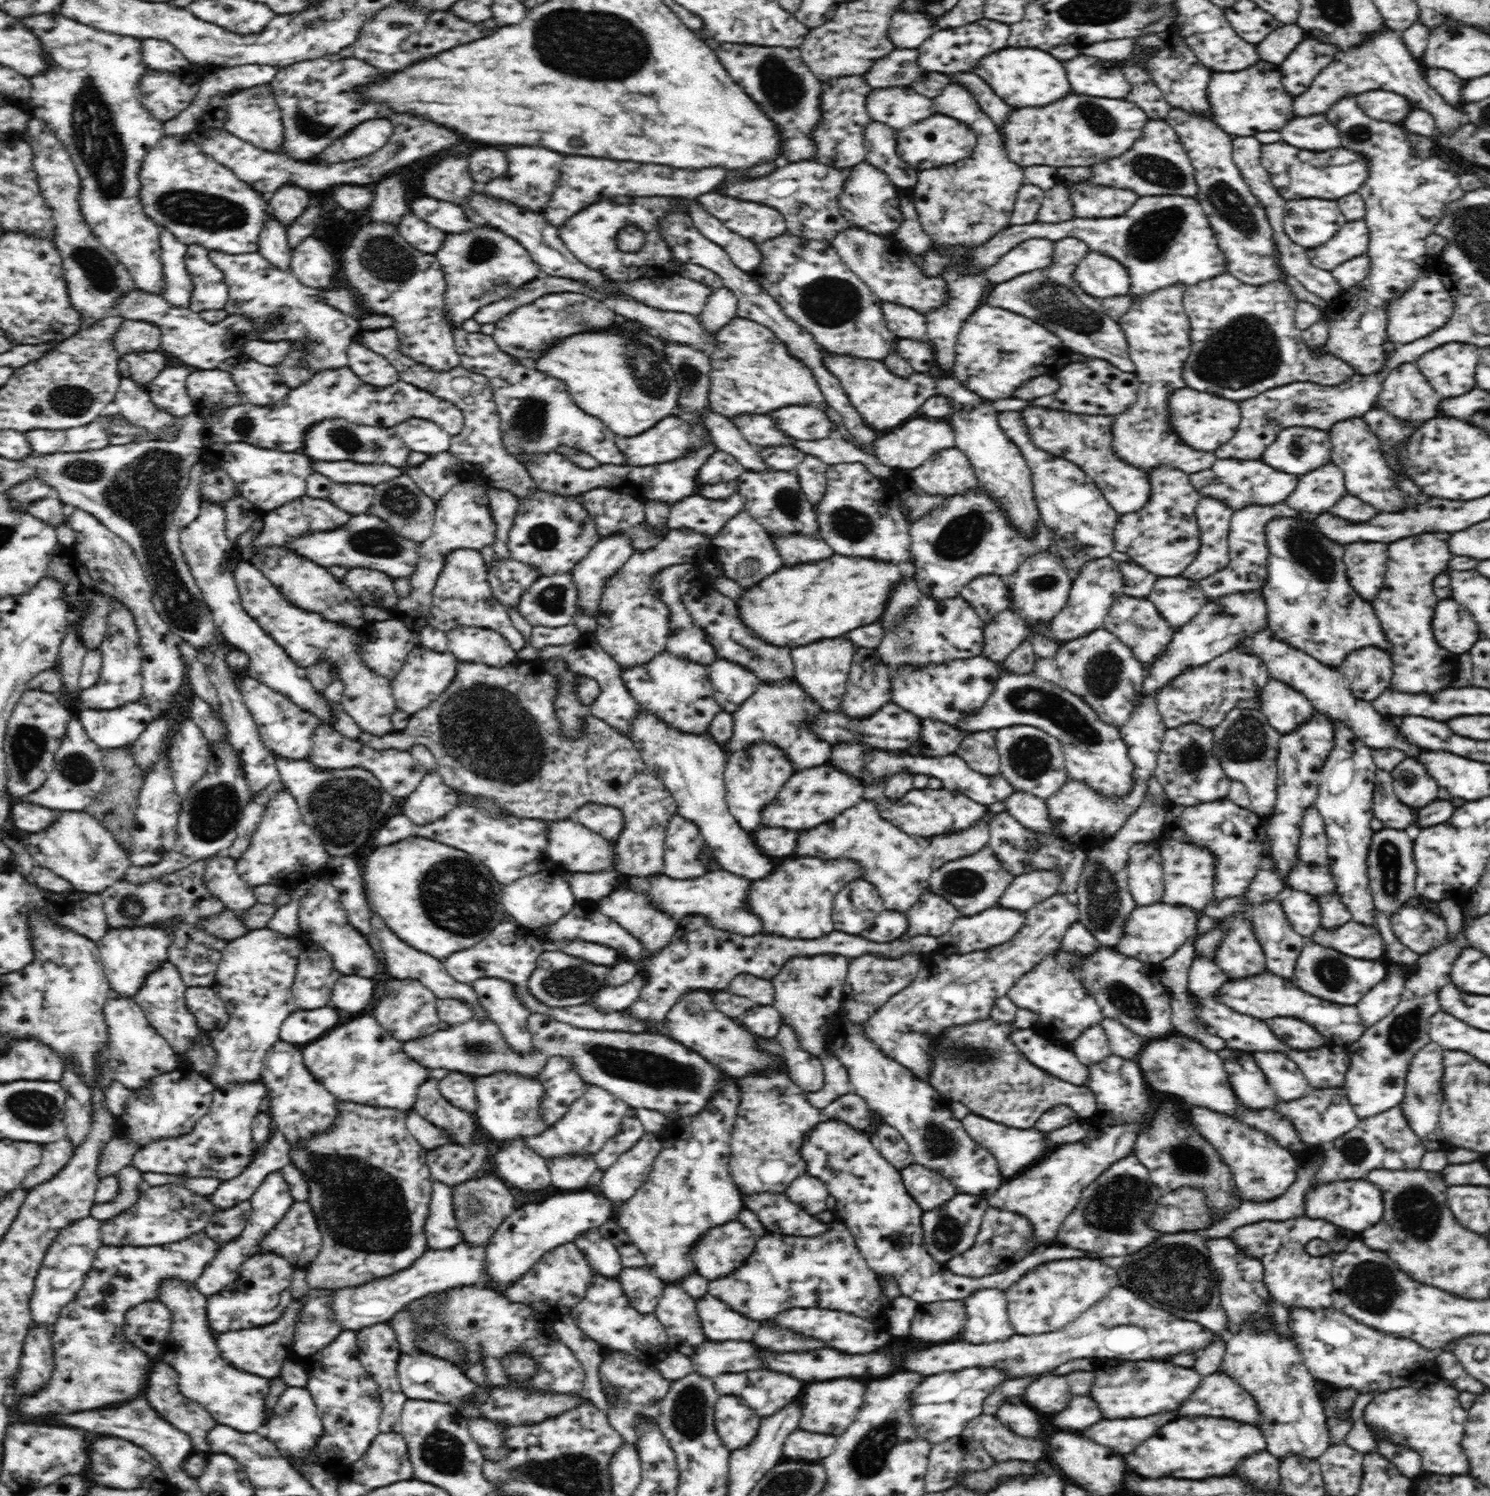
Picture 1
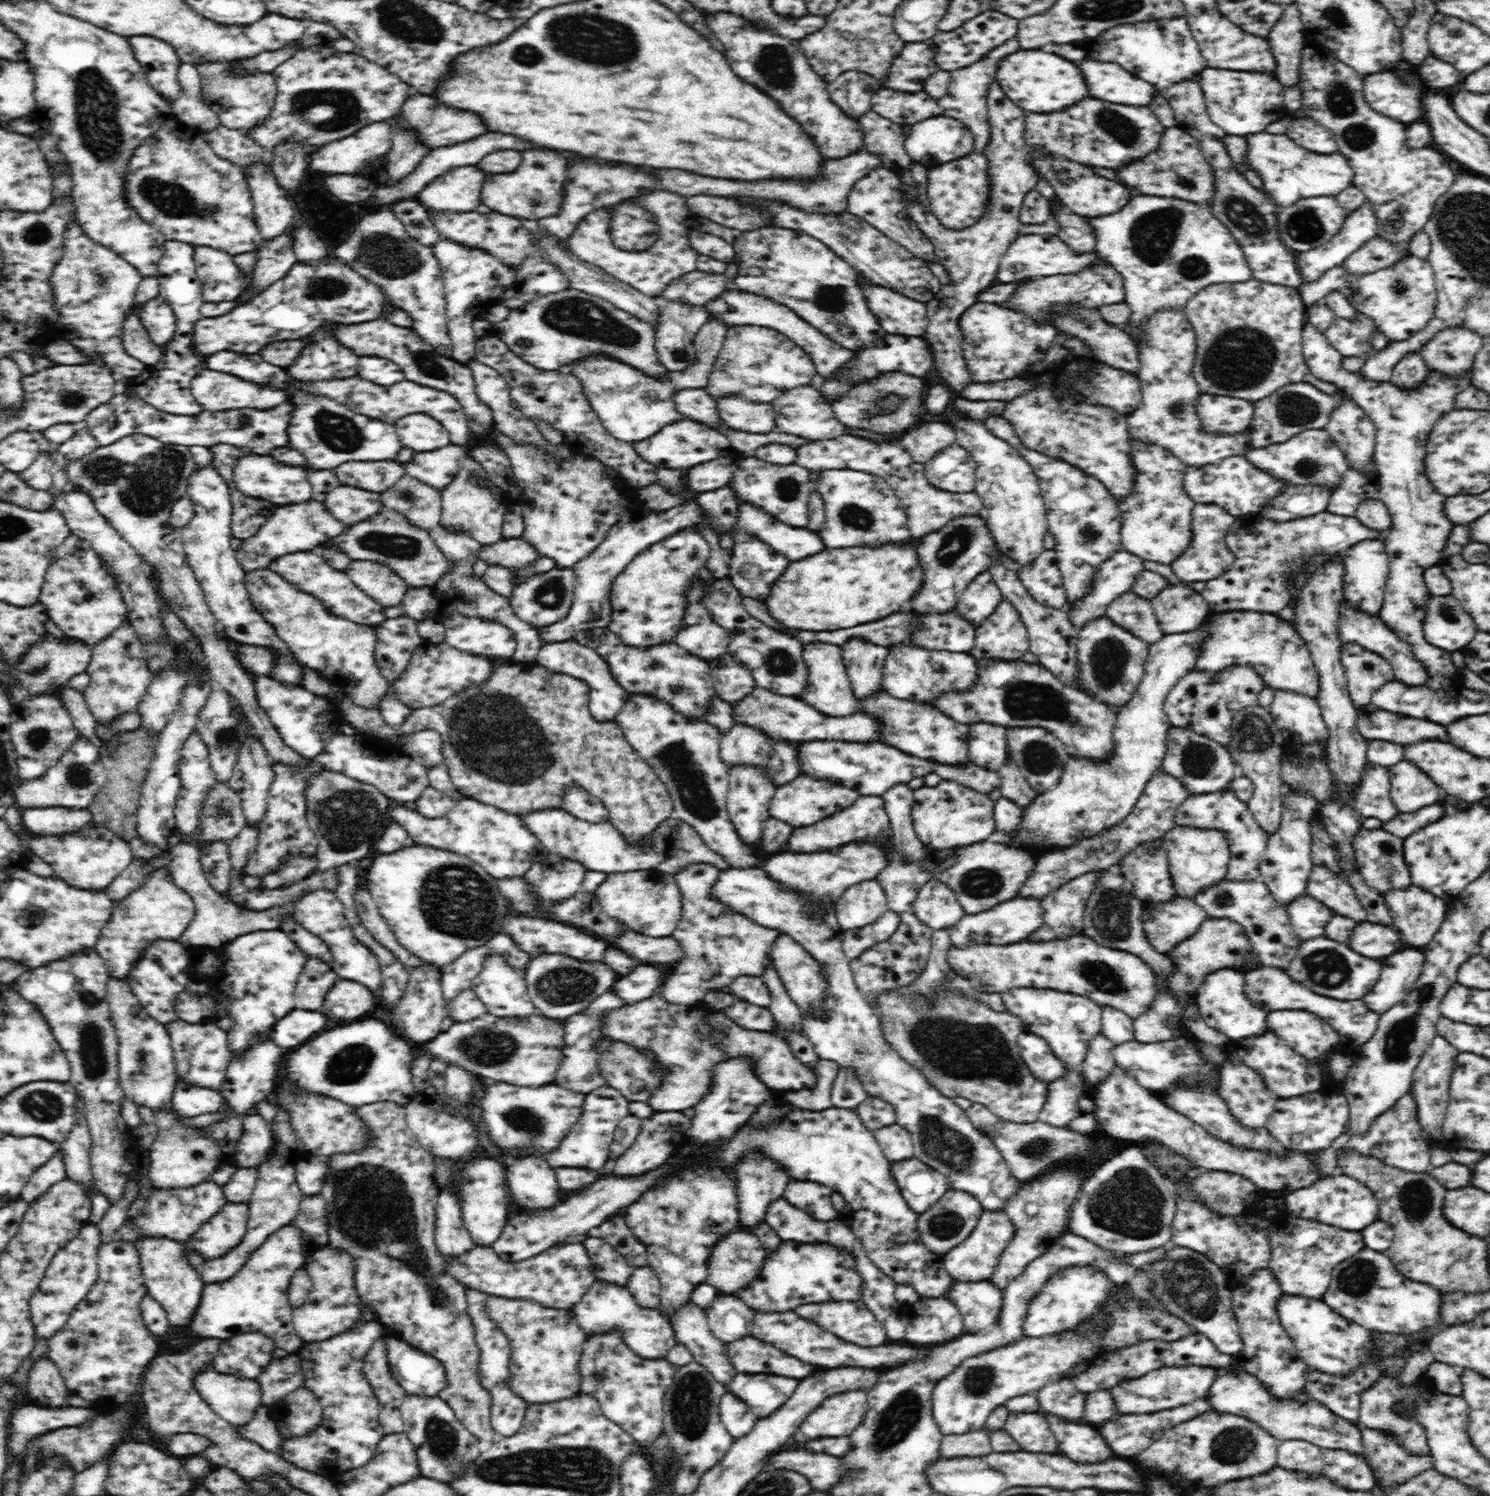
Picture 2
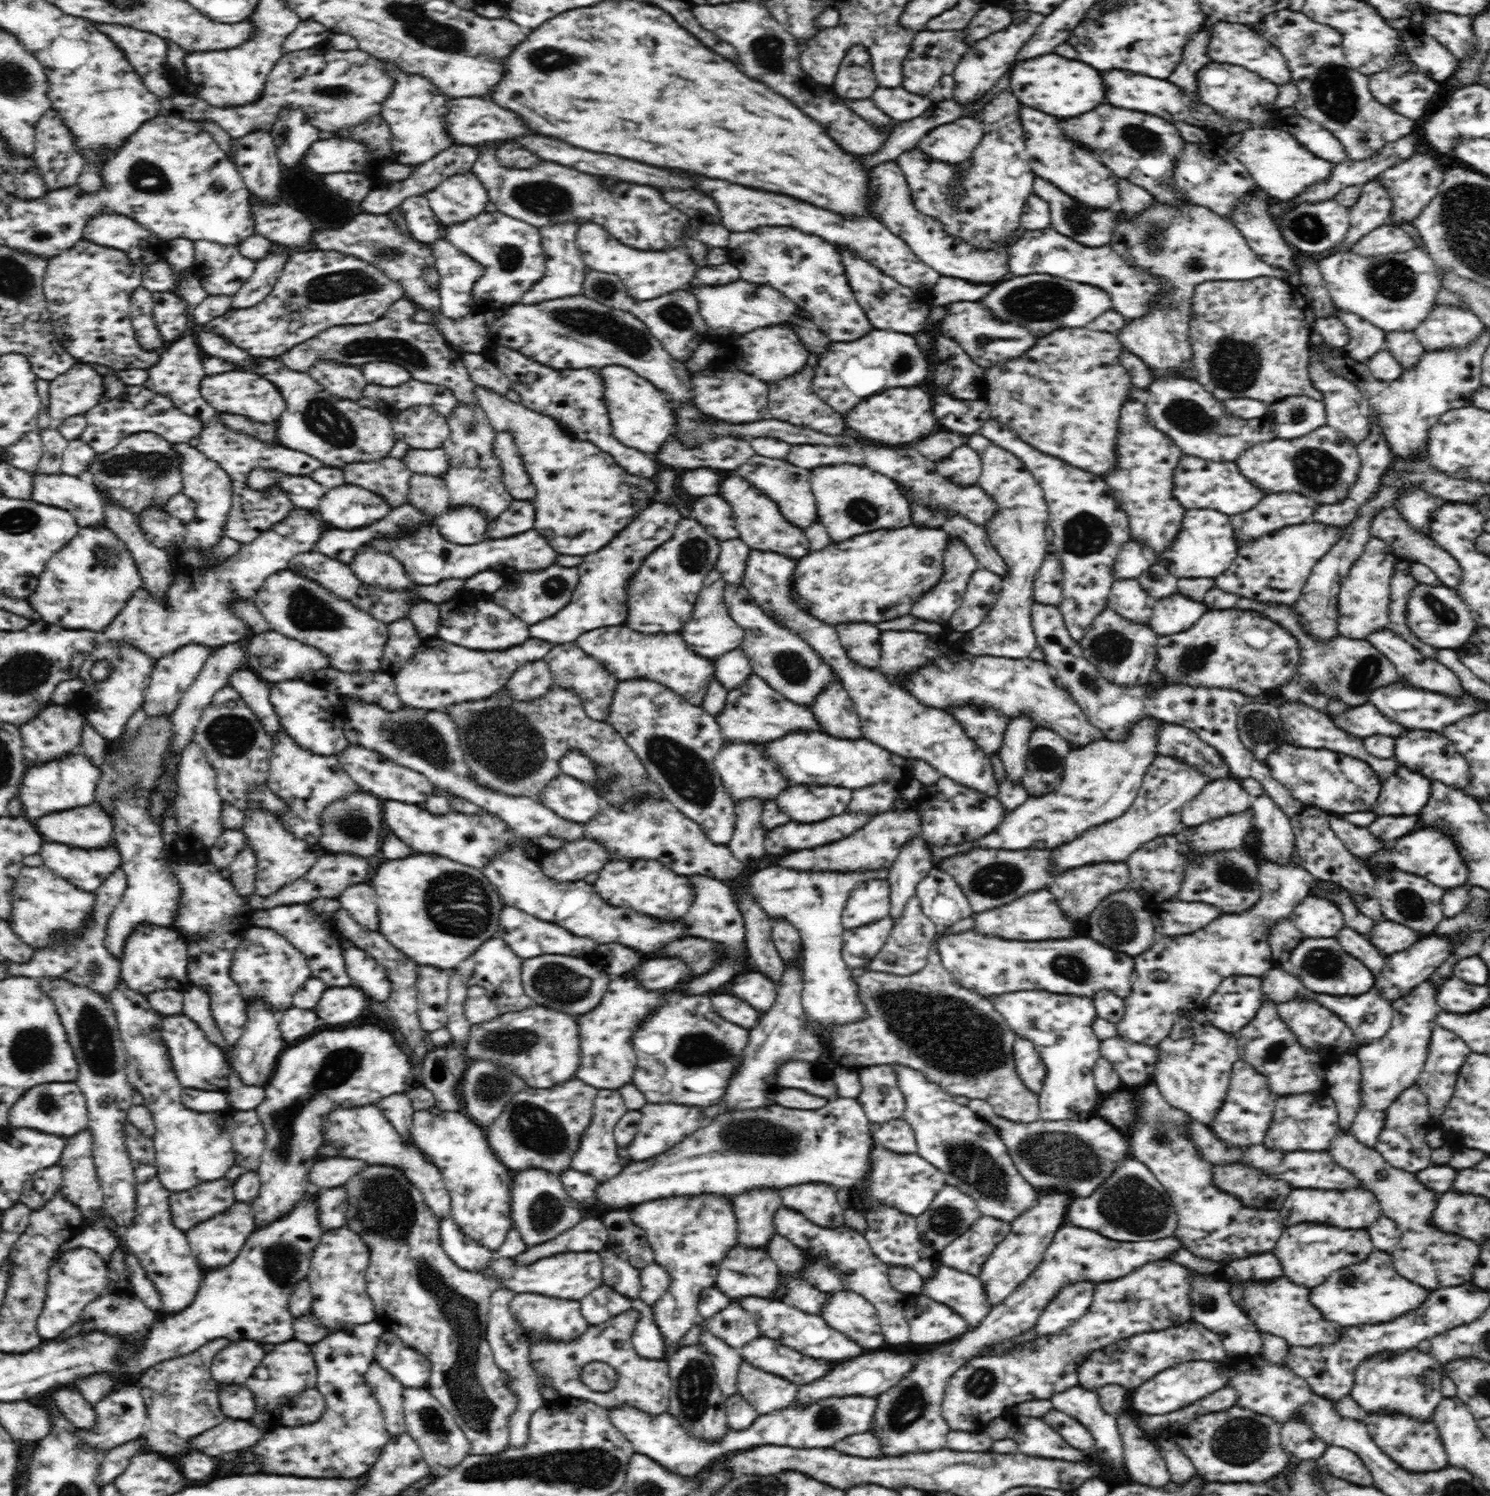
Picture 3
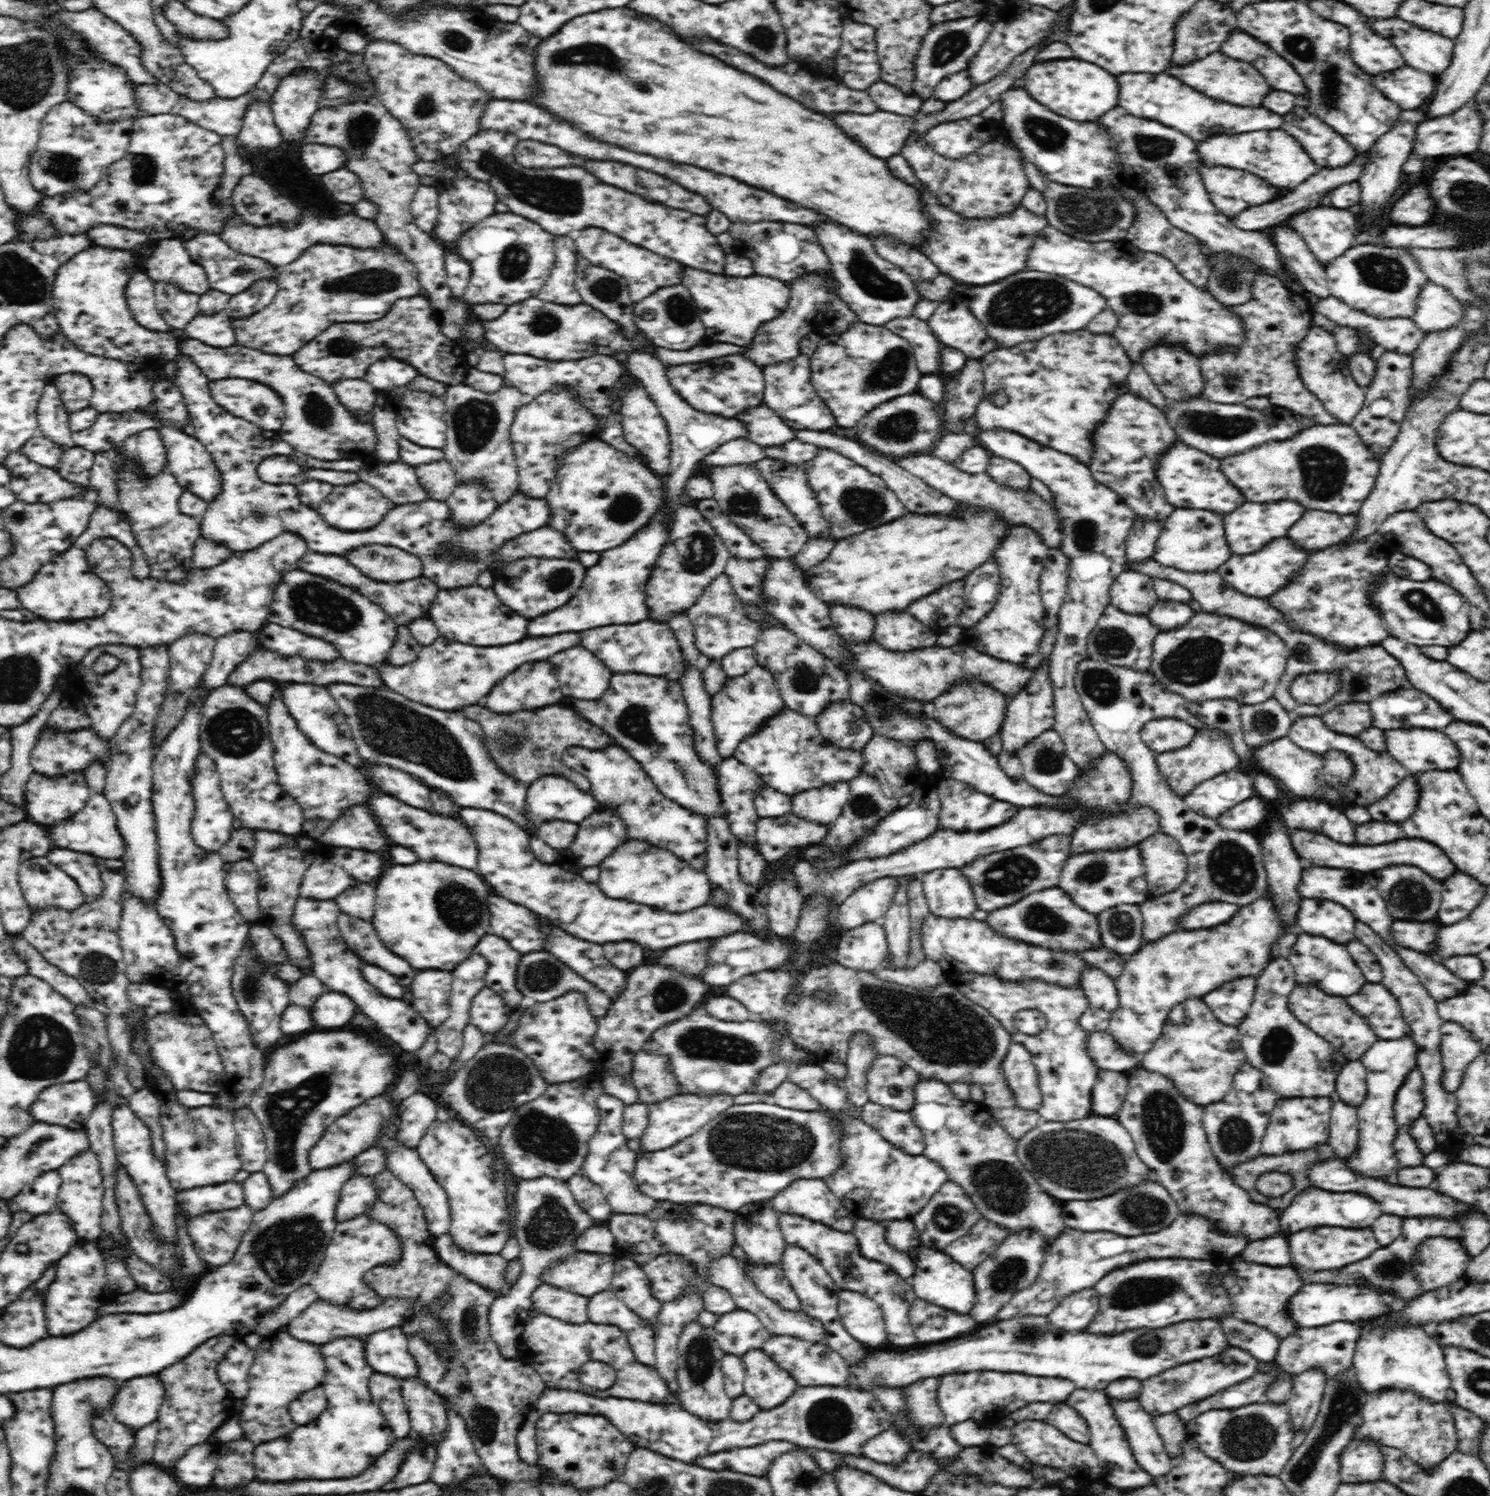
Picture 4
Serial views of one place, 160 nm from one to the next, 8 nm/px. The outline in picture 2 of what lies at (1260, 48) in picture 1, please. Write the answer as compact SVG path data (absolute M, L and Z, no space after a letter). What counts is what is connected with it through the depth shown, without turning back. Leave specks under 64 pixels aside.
M1294 2L1285 6L1282 16L1275 22L1270 34L1266 37L1270 42L1270 48L1272 48L1272 54L1276 58L1276 74L1278 74L1278 80L1288 88L1288 86L1294 86L1298 84L1299 70L1301 64L1301 50L1304 47L1303 38L1306 28L1301 21L1298 7Z

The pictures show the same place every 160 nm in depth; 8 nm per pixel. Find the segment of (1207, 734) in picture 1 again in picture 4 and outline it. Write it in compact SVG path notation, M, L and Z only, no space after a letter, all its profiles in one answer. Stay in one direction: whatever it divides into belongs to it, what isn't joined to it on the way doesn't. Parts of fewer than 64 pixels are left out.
M1156 718L1142 726L1140 736L1147 747L1159 754L1188 746L1196 732L1184 720Z

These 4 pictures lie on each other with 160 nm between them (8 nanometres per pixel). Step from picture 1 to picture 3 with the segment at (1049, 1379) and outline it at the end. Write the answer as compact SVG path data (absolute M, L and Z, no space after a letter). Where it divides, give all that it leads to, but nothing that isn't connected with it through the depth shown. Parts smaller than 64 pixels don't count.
M1074 1386L1074 1388L1070 1388L1070 1390L1064 1390L1062 1394L1054 1394L1054 1398L1050 1398L1050 1400L1052 1400L1052 1404L1054 1404L1056 1410L1060 1410L1060 1412L1072 1416L1074 1420L1078 1420L1080 1424L1084 1424L1084 1426L1092 1432L1092 1436L1098 1440L1098 1444L1096 1444L1096 1454L1094 1454L1096 1460L1104 1462L1114 1474L1118 1474L1118 1478L1130 1480L1130 1476L1128 1476L1128 1472L1126 1472L1126 1468L1124 1468L1122 1438L1120 1438L1120 1432L1118 1432L1118 1428L1116 1428L1118 1422L1116 1422L1114 1416L1104 1414L1104 1412L1100 1410L1098 1394L1096 1394L1096 1392L1090 1392L1090 1390L1084 1390L1084 1388L1080 1388L1080 1386Z

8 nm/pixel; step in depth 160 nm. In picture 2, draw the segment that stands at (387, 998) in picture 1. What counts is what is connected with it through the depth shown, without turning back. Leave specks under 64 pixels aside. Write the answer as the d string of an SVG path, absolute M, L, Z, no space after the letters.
M422 964L418 968L412 969L403 996L404 998L399 1000L398 1007L392 1008L390 1018L392 1018L394 1026L402 1028L404 1038L414 1040L418 1046L440 1034L442 1020L447 1017L440 968L430 964Z

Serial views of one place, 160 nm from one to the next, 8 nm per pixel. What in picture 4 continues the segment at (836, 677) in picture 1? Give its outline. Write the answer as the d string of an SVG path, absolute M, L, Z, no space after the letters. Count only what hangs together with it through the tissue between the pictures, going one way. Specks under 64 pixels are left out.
M852 701L829 704L814 719L822 736L840 749L862 750L874 736L863 707Z

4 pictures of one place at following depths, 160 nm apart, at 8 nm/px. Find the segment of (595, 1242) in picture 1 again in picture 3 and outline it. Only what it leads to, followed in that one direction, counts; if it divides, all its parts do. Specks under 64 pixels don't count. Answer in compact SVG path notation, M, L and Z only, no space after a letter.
M600 1250L602 1256L602 1277L605 1285L610 1286L615 1292L630 1299L640 1297L641 1270L631 1266L629 1262L616 1256L614 1250Z

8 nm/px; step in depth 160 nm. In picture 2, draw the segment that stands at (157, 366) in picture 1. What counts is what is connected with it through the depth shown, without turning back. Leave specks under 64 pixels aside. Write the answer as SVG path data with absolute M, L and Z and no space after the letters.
M134 308L131 316L126 318L122 332L122 346L130 357L144 363L146 367L154 366L163 358L164 350L150 340L150 334L142 325L140 311Z

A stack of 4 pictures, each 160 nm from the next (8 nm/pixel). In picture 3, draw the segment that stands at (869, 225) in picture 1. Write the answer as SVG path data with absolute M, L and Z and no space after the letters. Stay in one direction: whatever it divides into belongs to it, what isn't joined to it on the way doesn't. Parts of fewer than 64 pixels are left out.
M896 161L884 162L870 172L870 192L874 194L874 198L870 202L872 216L877 221L880 220L892 234L899 236L924 264L941 275L985 285L1002 280L1009 272L1008 246L1018 241L1023 235L1022 232L1025 233L1026 230L1021 228L1014 230L1010 234L1010 238L1006 242L1002 242L1002 246L996 250L988 250L988 252L976 250L964 238L954 238L953 234L948 234L945 231L945 226L937 218L916 212L914 202L912 202L912 194L908 190L906 180L904 180L904 173L896 164Z

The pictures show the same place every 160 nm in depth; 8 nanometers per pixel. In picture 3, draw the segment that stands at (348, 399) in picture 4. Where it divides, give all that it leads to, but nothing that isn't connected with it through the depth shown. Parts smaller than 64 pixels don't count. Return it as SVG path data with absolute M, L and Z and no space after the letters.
M318 360L307 373L328 392L350 400L358 400L367 385L358 366L344 366L331 360Z

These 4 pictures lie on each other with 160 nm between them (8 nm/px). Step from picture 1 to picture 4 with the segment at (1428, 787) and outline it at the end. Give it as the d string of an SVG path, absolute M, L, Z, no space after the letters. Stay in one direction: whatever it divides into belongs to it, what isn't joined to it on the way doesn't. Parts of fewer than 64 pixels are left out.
M1408 774L1386 798L1378 800L1378 804L1370 804L1368 812L1372 814L1374 820L1404 822L1416 810L1418 798L1417 778L1415 774Z

